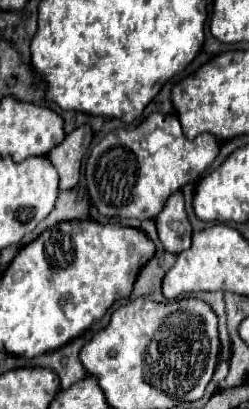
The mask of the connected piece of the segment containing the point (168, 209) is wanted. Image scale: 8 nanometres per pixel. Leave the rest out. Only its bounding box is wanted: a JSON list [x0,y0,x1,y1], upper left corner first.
[156,192,192,254]

